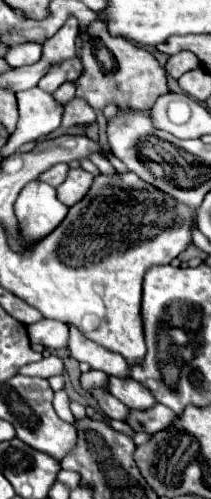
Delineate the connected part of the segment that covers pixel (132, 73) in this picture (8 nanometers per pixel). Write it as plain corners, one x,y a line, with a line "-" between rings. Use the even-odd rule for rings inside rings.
96,20
94,24
90,24
90,28
86,28
86,32
82,32
80,36
82,40
82,64
84,64
84,74
76,80
76,96
80,98
86,98
88,104
98,110
98,108
104,108
108,102
114,102
120,110
150,110
152,104
156,102
156,98
160,94
166,94
170,92
168,90
168,84
166,84
166,74
164,74
164,68
158,64
158,60
144,48
138,48
134,46
132,42
128,42
126,38
122,36
110,36
106,24
102,20
-
92,40
98,40
102,46
106,46
110,50
110,54
114,56
114,70
110,72
104,72
102,64
98,62
98,58
94,56
94,44

